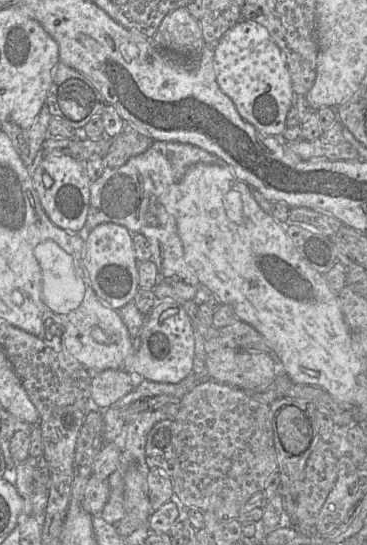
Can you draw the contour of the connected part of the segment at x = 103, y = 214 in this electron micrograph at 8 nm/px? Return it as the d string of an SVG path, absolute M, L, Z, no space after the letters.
M153 141L142 154L131 157L123 166L107 167L102 175L90 184L90 206L84 226L90 232L101 223L112 222L128 228L132 233L144 235L152 247L151 260L156 264L159 280L169 284L176 293L188 300L194 300L201 283L194 268L189 264L182 240L177 228L175 203L178 197L178 184L186 171L193 165L204 163L211 165L227 165L216 155L190 144L169 141Z

